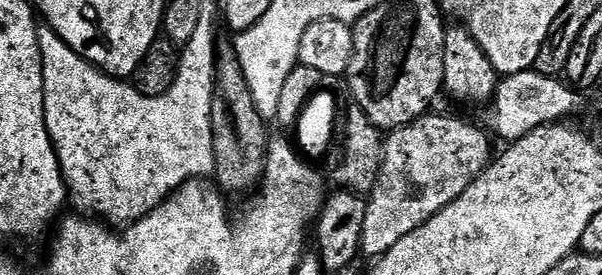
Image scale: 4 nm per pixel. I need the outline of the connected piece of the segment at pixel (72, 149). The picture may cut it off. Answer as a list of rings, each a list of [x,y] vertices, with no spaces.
[[[204,20],[200,28],[196,28],[196,36],[192,36],[181,51],[178,75],[172,88],[158,98],[145,98],[129,81],[105,74],[93,62],[79,56],[58,34],[39,33],[38,43],[42,57],[44,116],[48,136],[54,145],[62,177],[66,180],[66,189],[73,201],[75,198],[86,209],[83,211],[115,227],[125,228],[150,214],[186,182],[206,180],[215,173],[212,104],[216,37],[210,20]]]

